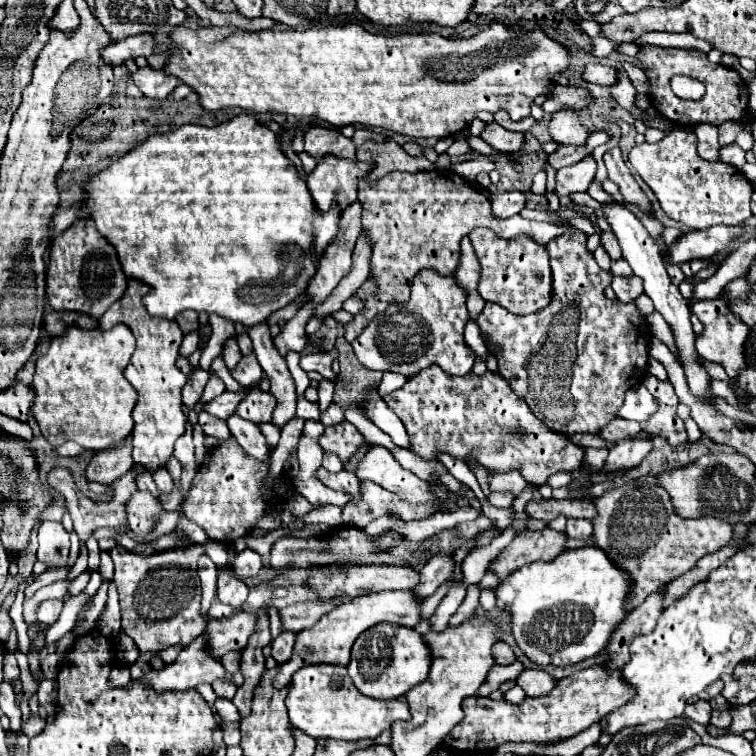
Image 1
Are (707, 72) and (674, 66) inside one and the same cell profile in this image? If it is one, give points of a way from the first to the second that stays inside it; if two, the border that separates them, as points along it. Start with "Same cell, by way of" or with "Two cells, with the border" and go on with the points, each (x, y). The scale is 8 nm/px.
Same cell, by way of (691, 63)

